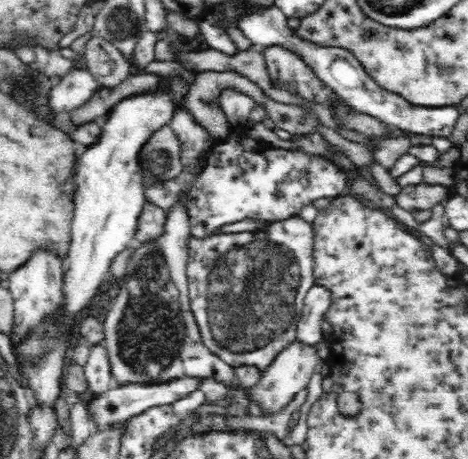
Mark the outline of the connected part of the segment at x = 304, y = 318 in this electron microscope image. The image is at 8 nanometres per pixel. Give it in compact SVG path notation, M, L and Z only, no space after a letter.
M314 283L305 292L303 307L297 321L297 338L311 346L323 340L322 321L332 302L332 291L320 283Z

